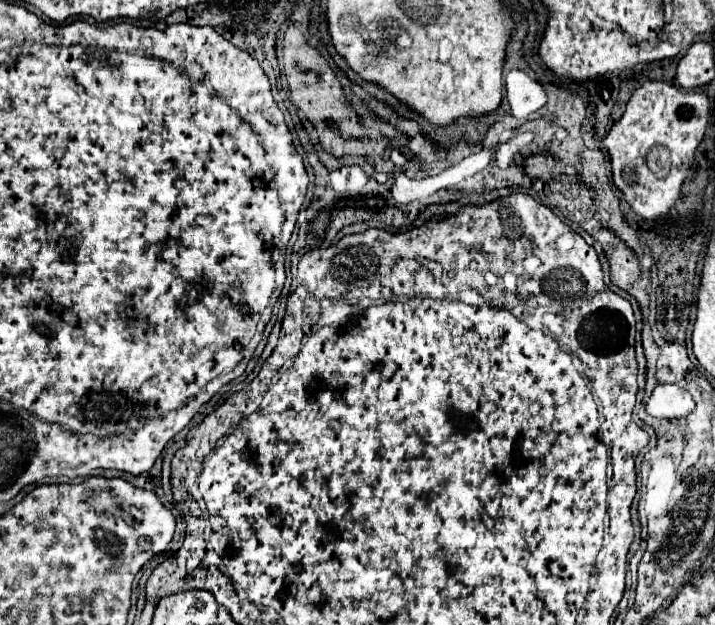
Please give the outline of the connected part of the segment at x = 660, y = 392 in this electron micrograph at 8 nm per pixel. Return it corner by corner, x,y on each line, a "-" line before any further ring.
666,383
654,389
652,397
646,403
646,413
658,419
676,419
692,413
694,405
696,403
686,389

